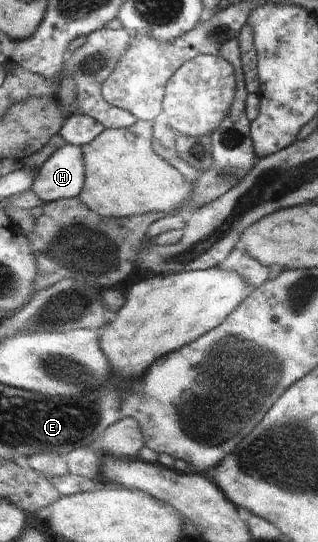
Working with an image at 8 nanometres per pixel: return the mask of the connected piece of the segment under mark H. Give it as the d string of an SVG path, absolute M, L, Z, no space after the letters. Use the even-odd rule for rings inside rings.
M66 144L46 159L33 179L31 190L44 202L78 198L85 184L82 148Z

